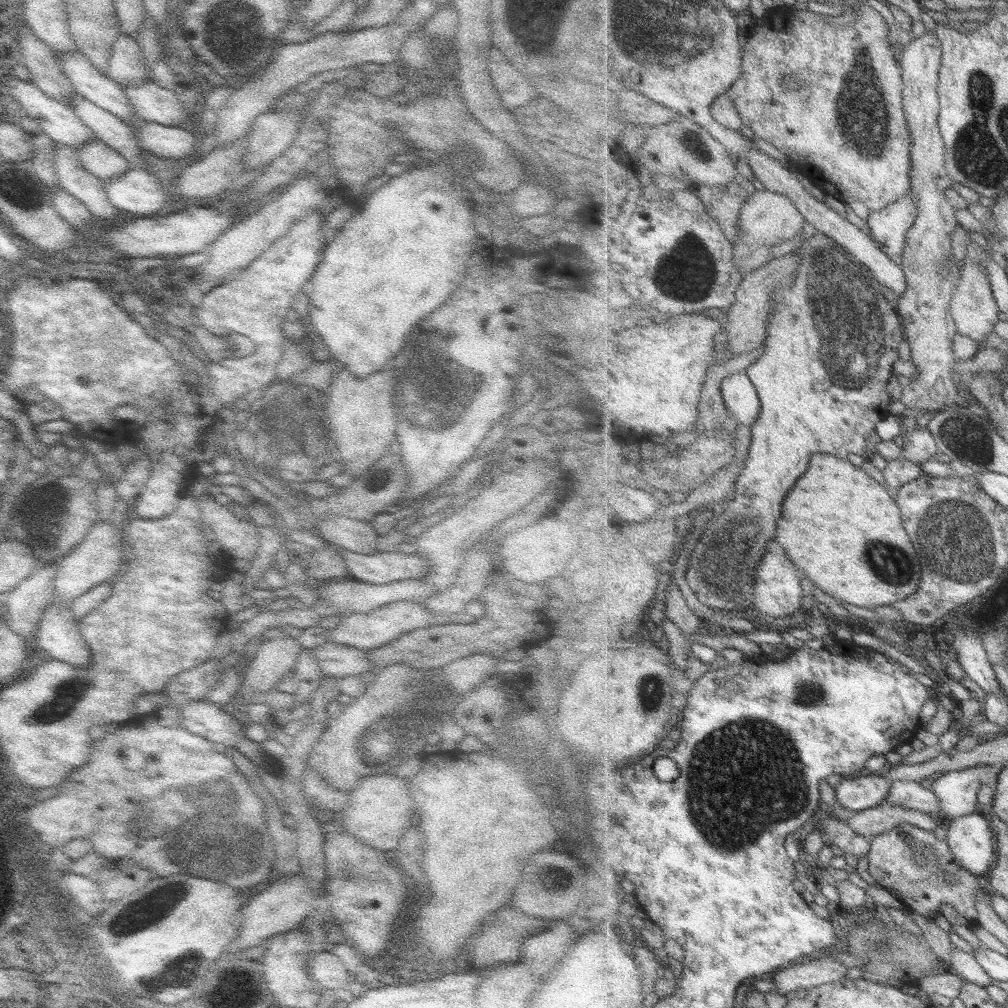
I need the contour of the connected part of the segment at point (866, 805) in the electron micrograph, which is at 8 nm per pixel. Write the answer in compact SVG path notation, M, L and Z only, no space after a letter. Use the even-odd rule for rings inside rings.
M879 774L866 777L844 777L836 786L836 800L851 814L876 808L887 802L893 782Z

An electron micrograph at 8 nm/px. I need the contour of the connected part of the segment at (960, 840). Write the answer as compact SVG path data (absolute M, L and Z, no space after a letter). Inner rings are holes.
M987 813L966 815L946 824L946 840L959 863L977 875L988 875L997 862L998 847Z

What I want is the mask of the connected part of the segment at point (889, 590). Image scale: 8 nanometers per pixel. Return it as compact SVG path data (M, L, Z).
M822 452L816 453L811 460L811 467L805 472L804 480L800 479L800 484L792 490L792 496L788 496L784 505L784 520L780 522L778 528L778 536L775 540L785 548L788 556L798 564L799 570L806 576L813 584L822 589L825 593L833 596L838 601L848 602L862 608L878 608L880 606L894 606L901 600L906 600L919 591L923 583L923 561L919 557L919 552L912 542L911 535L907 531L903 519L903 509L900 508L896 497L891 495L888 486L880 484L866 474L866 472L858 466L855 466L849 459L840 458L824 454Z

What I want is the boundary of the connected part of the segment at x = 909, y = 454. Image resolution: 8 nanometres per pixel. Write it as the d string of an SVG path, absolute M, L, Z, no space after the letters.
M916 426L905 440L904 459L912 460L912 462L924 464L932 460L933 456L943 453L936 436L928 427Z

